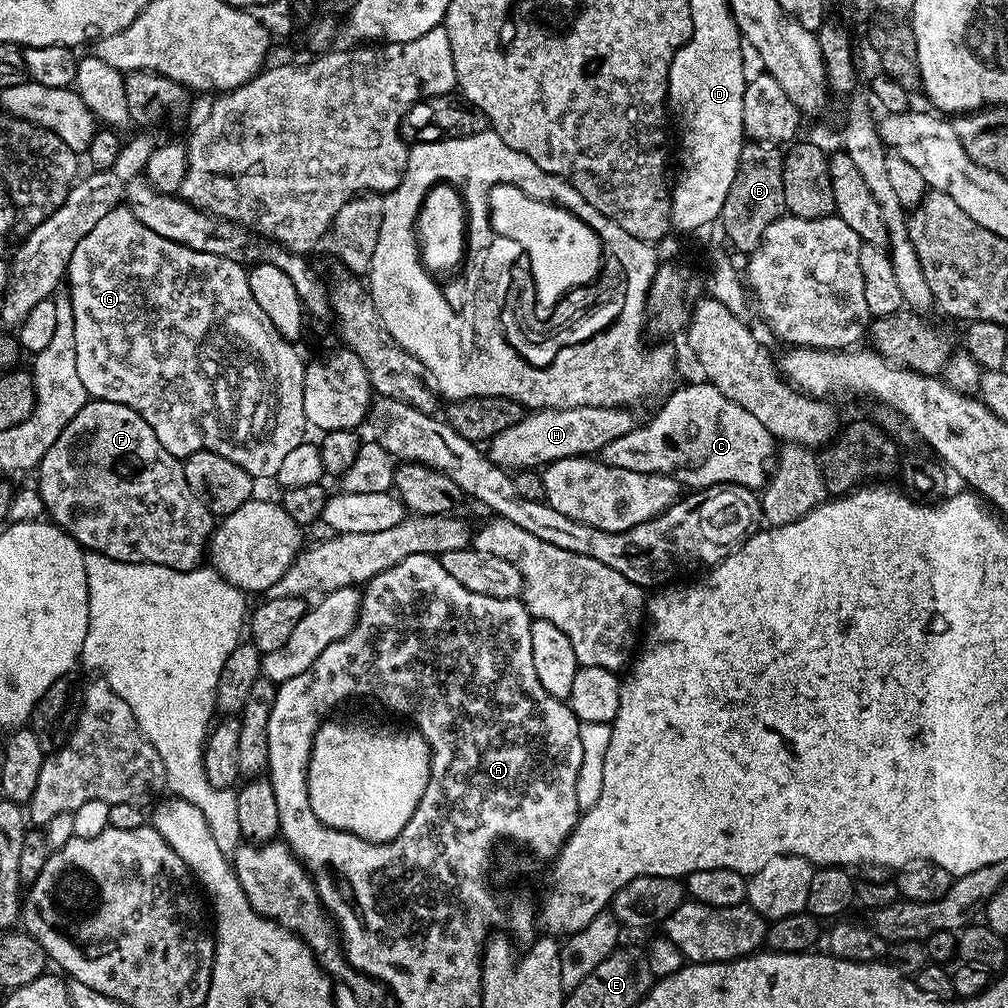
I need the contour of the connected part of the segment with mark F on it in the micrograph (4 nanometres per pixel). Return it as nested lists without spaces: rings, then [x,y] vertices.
[[[89,399],[88,403],[82,406],[82,410],[78,410],[78,414],[74,414],[74,418],[70,418],[66,430],[62,430],[62,434],[58,434],[58,442],[54,442],[54,446],[50,446],[50,450],[46,450],[46,454],[40,460],[38,475],[40,475],[40,484],[38,483],[40,503],[43,511],[45,513],[48,511],[47,519],[64,532],[69,532],[79,542],[80,547],[88,552],[100,552],[106,558],[114,558],[118,562],[157,564],[179,572],[193,572],[194,569],[205,563],[214,531],[212,512],[206,510],[206,506],[202,506],[202,502],[198,502],[198,498],[194,498],[189,484],[186,483],[181,457],[170,454],[170,450],[166,450],[166,446],[162,446],[162,442],[158,442],[154,430],[150,430],[150,426],[146,426],[146,418],[142,418],[142,414],[130,410],[130,406],[122,406],[118,402]]]

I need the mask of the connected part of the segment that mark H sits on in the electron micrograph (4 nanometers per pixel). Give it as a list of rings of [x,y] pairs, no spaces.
[[[570,406],[542,408],[529,411],[514,426],[506,426],[502,434],[487,441],[486,455],[505,470],[540,470],[562,458],[592,456],[610,446],[614,438],[630,434],[638,426],[638,419],[627,407]]]

